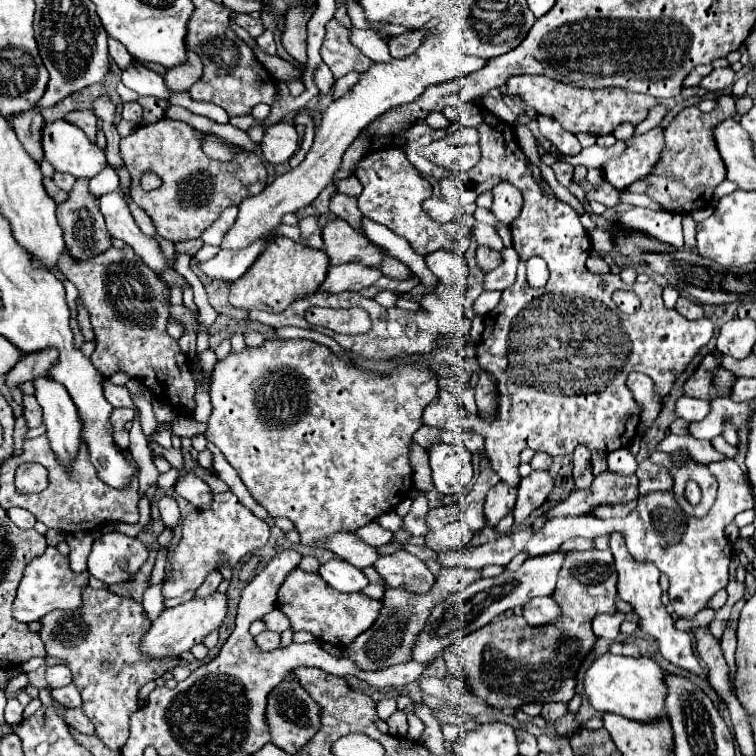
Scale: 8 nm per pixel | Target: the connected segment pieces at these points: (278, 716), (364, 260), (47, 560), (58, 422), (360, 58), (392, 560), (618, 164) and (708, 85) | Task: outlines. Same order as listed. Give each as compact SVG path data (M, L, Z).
M294 679L278 683L268 693L268 707L266 707L266 719L268 719L268 727L270 727L270 741L276 747L280 747L282 751L286 751L290 755L296 755L296 751L300 751L322 727L320 713L322 713L320 705L308 695L308 691L304 691L304 687L300 687L300 683L296 683Z
M344 219L328 221L322 229L322 239L330 265L342 265L350 261L368 267L380 267L382 263L380 249L368 243L366 237L354 231Z
M46 547L46 551L36 557L24 571L24 577L18 587L18 595L14 601L14 617L22 623L38 621L52 609L74 611L82 605L82 587L88 585L88 571L74 573L68 565L68 557L64 557L56 547Z
M38 377L34 379L34 383L36 399L44 409L44 425L50 447L58 463L66 471L72 471L80 447L80 421L76 415L76 407L68 391L60 383L48 377Z
M332 19L326 25L326 37L320 53L322 53L322 61L330 67L336 79L340 79L350 71L364 73L374 65L372 59L368 59L360 49L356 49L348 41L348 29L340 25L336 19Z
M408 551L376 559L374 569L388 587L406 587L414 593L426 593L434 583L434 575L428 571L424 561Z
M664 127L650 129L644 135L626 141L626 149L602 165L604 179L616 189L628 187L636 179L650 175L664 149Z
M716 69L700 83L700 87L710 93L720 93L726 87L730 87L734 83L734 79L736 79L736 73L732 69Z

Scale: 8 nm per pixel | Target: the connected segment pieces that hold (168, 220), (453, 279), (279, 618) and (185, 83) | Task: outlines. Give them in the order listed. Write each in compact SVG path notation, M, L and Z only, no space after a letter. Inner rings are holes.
M168 117L138 125L132 135L122 137L120 155L132 175L132 201L154 219L158 235L170 241L198 239L226 207L240 205L240 201L258 195L266 187L266 169L254 153L244 151L230 163L208 159L200 151L200 133L188 123ZM148 171L162 179L162 185L154 191L144 191L140 185L142 175Z
M434 251L426 255L426 265L444 287L464 287L470 275L466 259L456 257L448 251Z
M274 609L274 611L270 611L264 619L262 619L264 623L266 623L266 629L268 631L276 631L276 633L282 633L282 631L286 631L286 629L290 629L290 621L288 621L288 617L280 611L280 609Z
M194 50L187 52L188 59L186 63L182 63L178 67L174 67L172 71L168 71L166 77L166 85L172 87L174 91L178 89L190 89L203 73L203 65L199 55Z

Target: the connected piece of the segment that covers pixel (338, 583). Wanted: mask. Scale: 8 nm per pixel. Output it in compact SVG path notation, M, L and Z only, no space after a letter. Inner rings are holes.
M332 559L324 565L320 565L318 575L332 589L336 589L340 593L356 593L356 591L362 591L368 585L366 575L358 567L354 567L346 561L338 561L338 559Z

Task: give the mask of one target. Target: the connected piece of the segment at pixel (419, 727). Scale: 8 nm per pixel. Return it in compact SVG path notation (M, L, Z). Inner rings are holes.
M410 713L408 715L408 733L406 733L406 739L412 739L412 741L418 741L420 739L420 735L422 735L422 731L424 731L424 723L414 715L414 713Z

